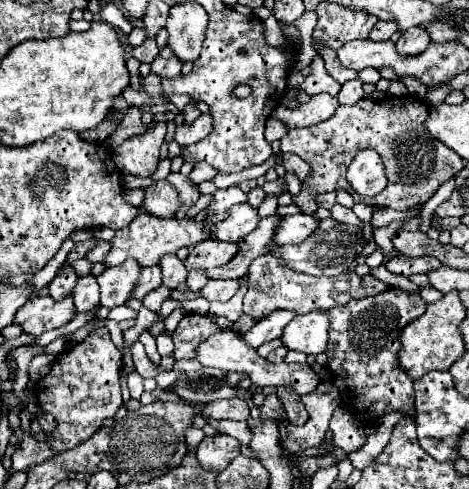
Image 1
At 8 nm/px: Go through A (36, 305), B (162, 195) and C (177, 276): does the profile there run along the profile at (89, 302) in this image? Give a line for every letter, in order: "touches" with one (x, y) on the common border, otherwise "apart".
A: touches (73, 304)
B: apart
C: apart

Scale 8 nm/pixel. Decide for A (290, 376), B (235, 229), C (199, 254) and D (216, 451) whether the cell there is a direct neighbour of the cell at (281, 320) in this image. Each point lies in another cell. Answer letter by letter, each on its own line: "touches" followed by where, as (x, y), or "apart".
A: touches (246, 343)
B: apart
C: apart
D: apart

